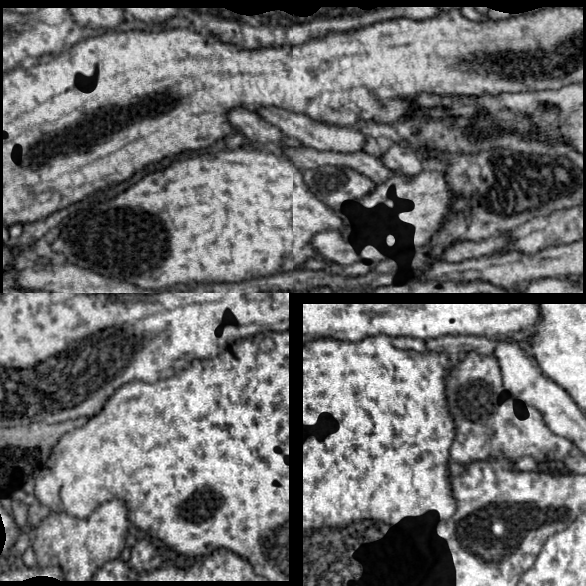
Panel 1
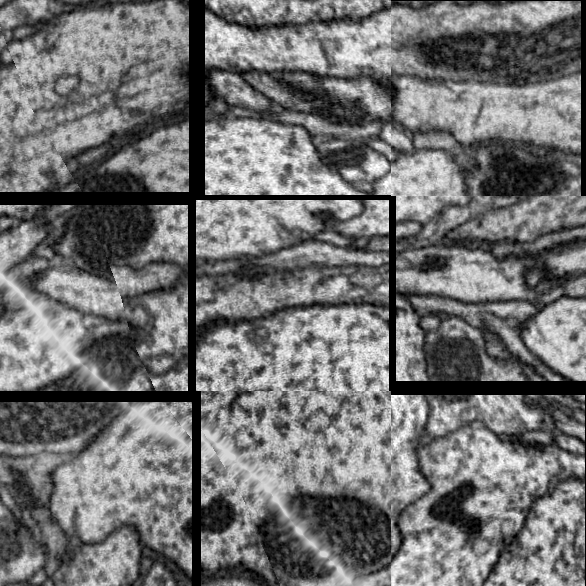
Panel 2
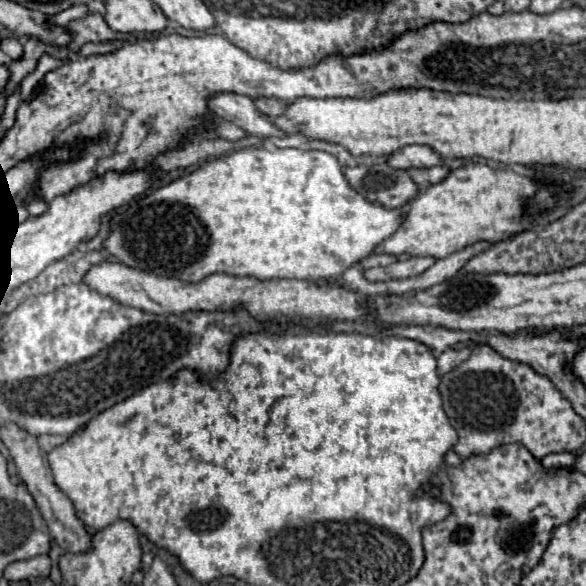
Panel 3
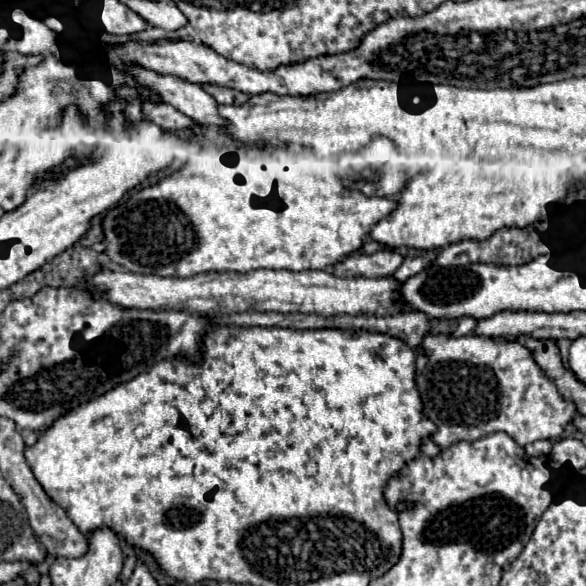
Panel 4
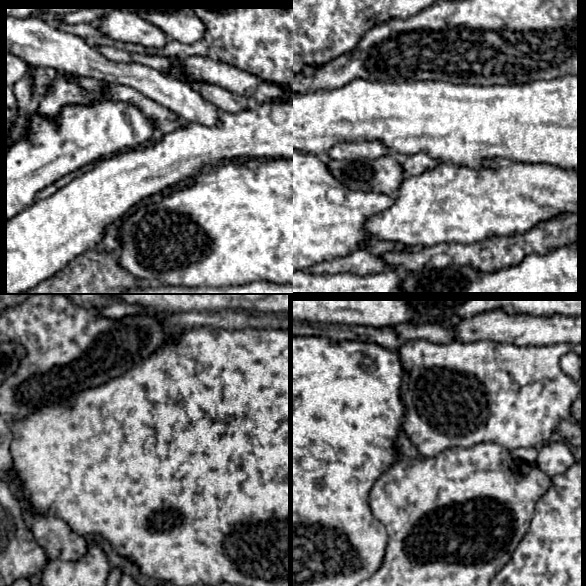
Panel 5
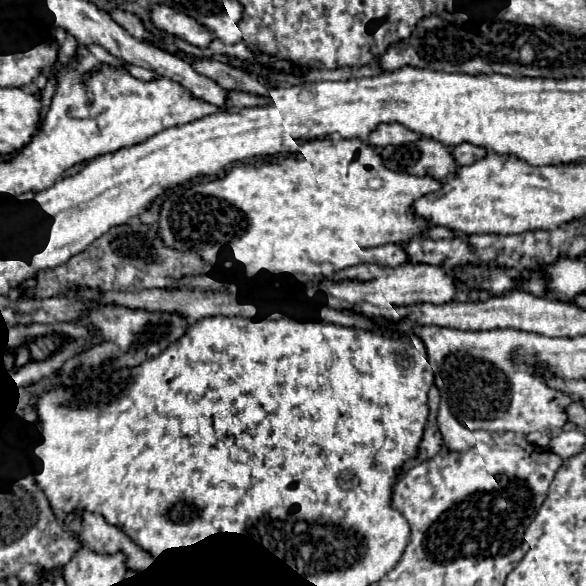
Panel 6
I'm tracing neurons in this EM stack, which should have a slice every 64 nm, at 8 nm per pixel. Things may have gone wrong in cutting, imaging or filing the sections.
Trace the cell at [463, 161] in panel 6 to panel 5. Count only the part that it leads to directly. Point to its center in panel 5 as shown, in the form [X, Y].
[415, 164]

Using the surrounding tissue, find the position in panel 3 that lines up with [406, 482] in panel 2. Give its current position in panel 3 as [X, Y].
[438, 504]

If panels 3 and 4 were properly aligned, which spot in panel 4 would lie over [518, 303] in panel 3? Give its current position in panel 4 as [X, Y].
[498, 293]

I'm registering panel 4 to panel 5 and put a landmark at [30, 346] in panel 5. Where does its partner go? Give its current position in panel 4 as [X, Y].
[39, 345]

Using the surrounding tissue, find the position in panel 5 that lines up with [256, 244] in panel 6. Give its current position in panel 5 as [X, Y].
[231, 261]

